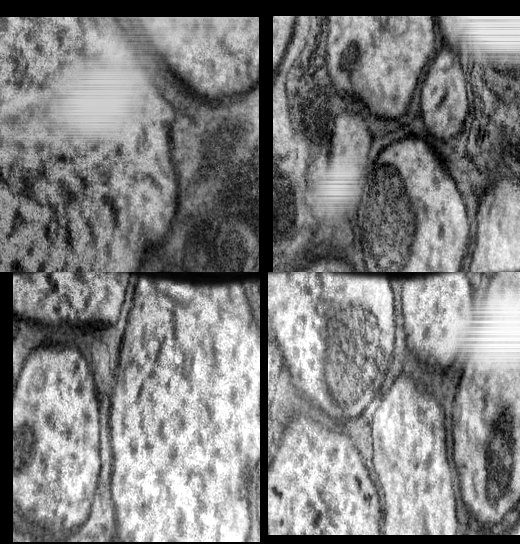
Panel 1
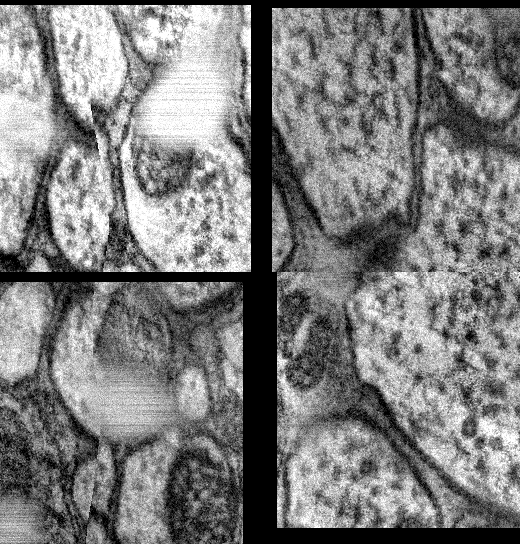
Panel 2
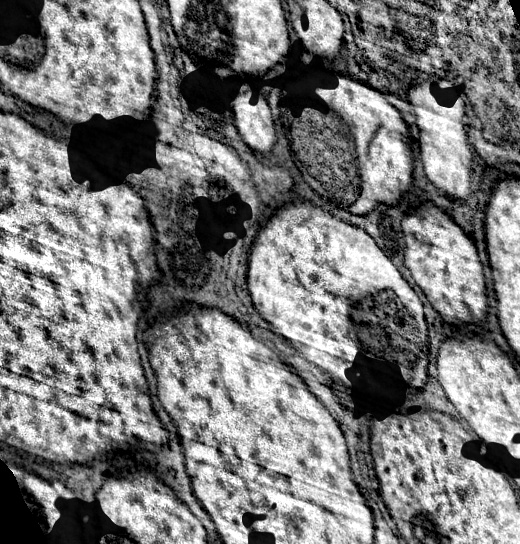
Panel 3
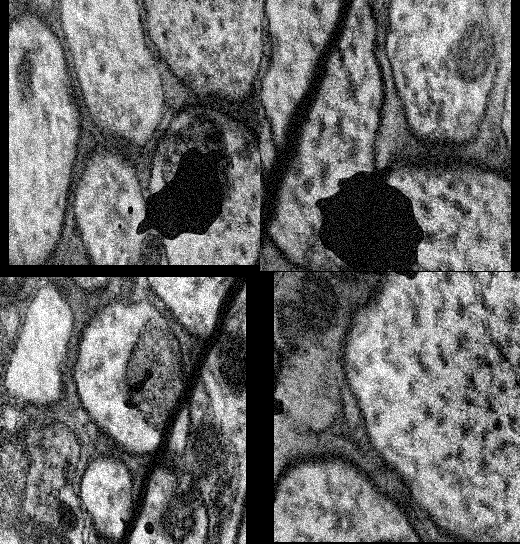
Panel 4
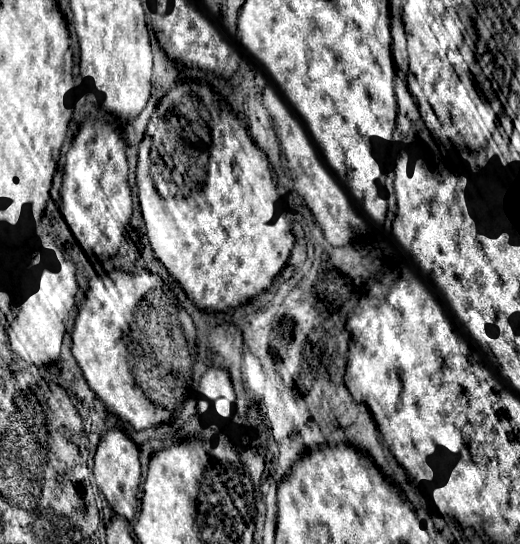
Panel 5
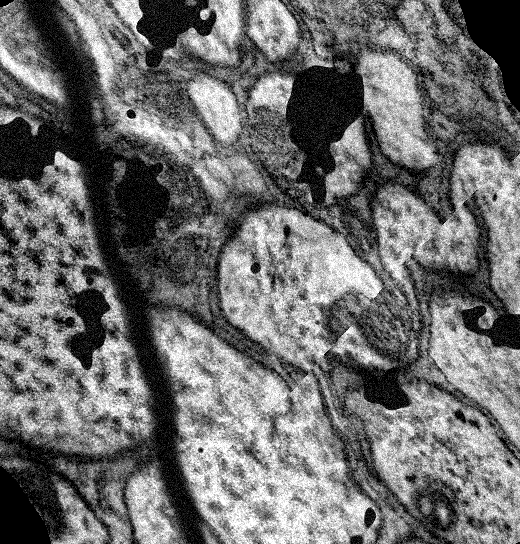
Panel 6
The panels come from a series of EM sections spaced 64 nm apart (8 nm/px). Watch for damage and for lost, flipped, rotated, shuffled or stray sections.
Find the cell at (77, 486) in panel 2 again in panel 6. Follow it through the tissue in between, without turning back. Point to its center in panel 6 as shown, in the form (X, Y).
(271, 27)

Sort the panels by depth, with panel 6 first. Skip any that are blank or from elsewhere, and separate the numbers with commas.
6, 1, 4, 3, 5, 2

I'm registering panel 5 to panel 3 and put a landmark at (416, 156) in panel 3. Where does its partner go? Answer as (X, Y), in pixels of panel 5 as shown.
(77, 312)

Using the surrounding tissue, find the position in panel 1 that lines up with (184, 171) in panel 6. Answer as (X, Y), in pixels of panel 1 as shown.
(289, 178)

